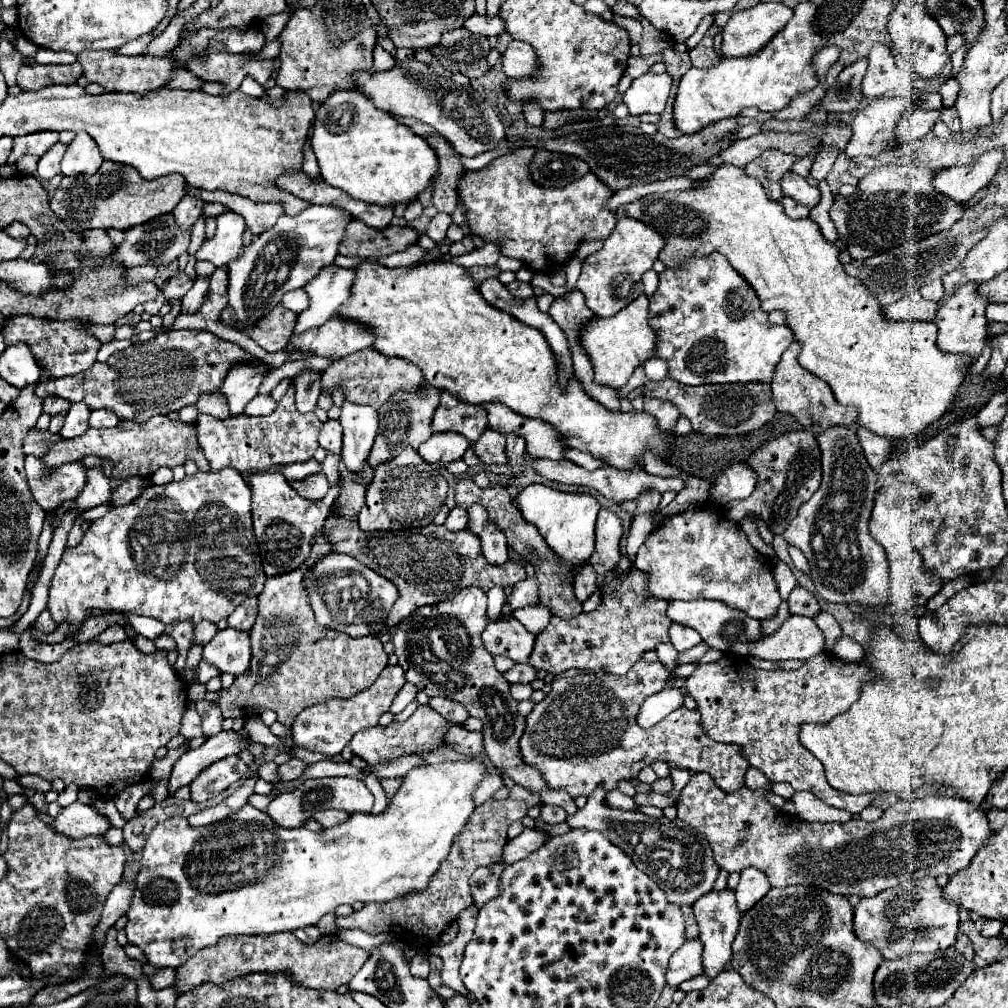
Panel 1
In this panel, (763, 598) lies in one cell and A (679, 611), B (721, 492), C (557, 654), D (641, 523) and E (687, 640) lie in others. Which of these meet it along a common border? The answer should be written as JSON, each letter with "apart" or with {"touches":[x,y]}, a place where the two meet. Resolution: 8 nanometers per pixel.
{"A":{"touches":[722,602]},"B":{"touches":[715,504]},"C":{"touches":[646,587]},"D":{"touches":[639,548]},"E":"apart"}

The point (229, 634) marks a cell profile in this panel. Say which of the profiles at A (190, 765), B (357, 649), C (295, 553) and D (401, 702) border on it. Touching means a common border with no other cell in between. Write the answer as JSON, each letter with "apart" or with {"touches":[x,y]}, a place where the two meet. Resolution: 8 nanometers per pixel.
{"A":"apart","B":{"touches":[250,657]},"C":"apart","D":"apart"}

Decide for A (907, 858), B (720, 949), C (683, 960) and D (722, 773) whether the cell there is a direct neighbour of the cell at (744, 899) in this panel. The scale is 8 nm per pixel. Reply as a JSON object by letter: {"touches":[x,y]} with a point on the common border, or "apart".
{"A":{"touches":[761,871]},"B":{"touches":[736,904]},"C":"apart","D":"apart"}

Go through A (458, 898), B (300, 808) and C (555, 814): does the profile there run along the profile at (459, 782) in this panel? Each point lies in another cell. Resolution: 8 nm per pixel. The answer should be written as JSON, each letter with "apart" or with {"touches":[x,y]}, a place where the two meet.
{"A":{"touches":[436,869]},"B":{"touches":[278,824]},"C":"apart"}

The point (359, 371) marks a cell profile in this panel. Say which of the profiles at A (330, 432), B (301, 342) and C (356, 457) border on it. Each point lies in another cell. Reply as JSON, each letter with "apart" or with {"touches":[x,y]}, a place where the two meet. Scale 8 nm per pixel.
{"A":"apart","B":{"touches":[353,352]},"C":{"touches":[361,404]}}

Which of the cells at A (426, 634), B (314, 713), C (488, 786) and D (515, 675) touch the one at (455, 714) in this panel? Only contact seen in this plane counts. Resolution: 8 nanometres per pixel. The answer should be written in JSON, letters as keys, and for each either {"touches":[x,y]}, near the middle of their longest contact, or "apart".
{"A":{"touches":[453,700]},"B":{"touches":[361,730]},"C":"apart","D":"apart"}

